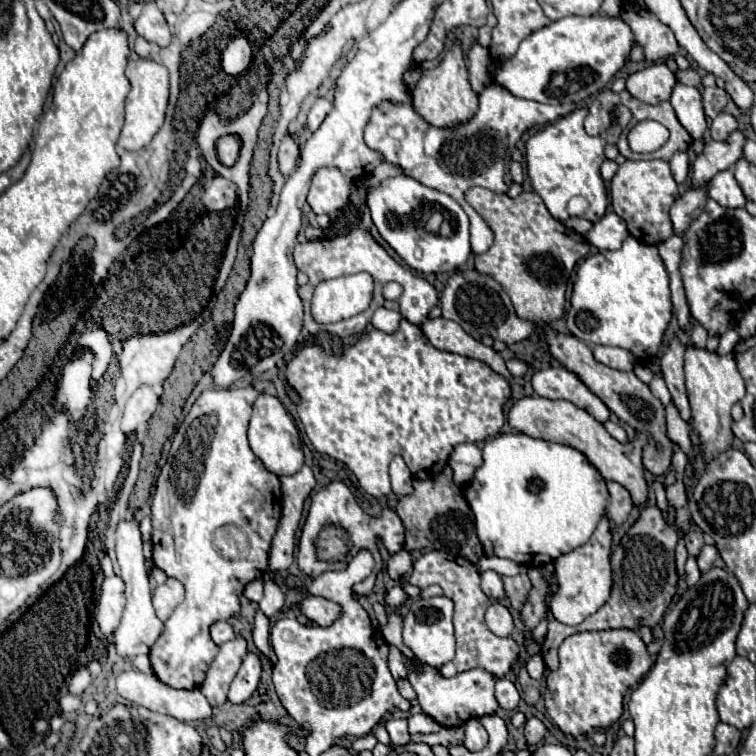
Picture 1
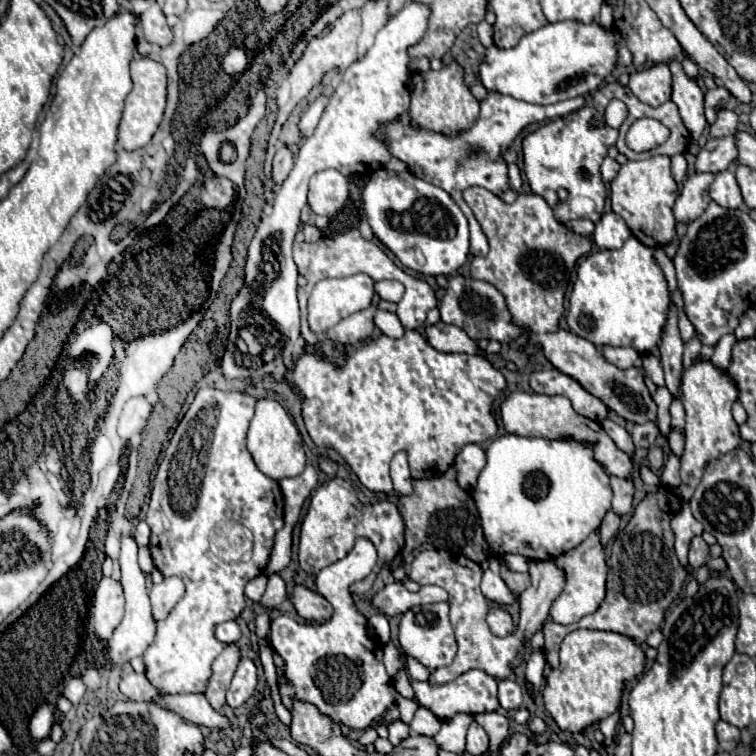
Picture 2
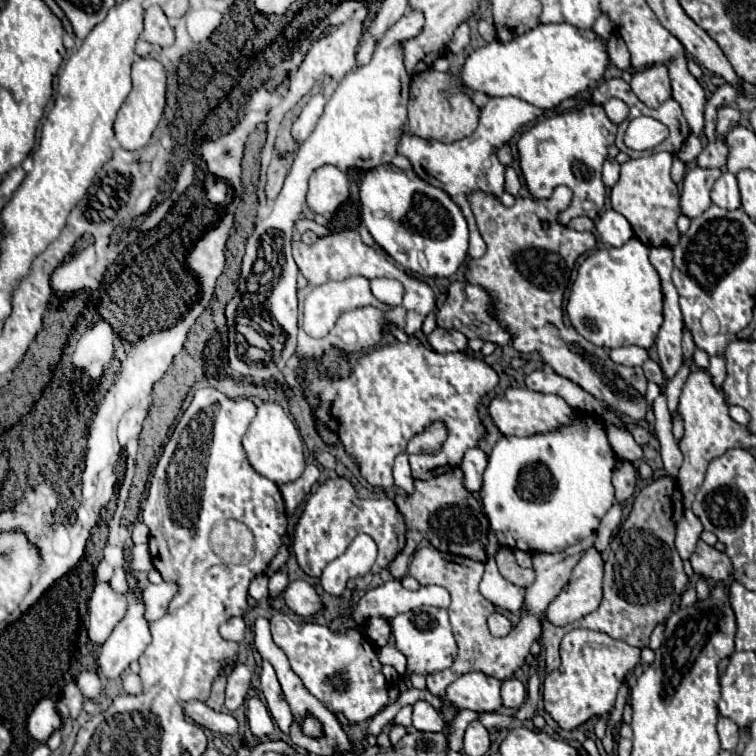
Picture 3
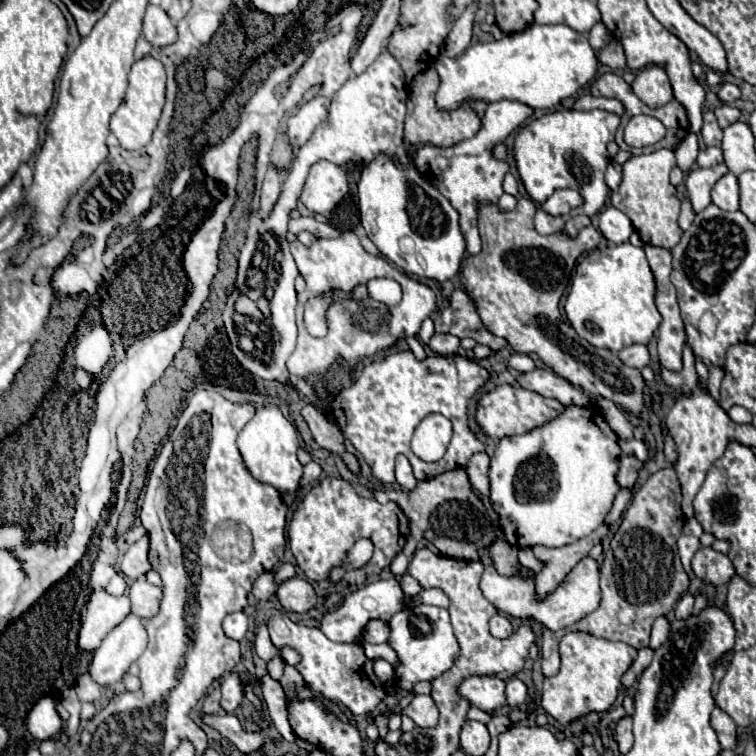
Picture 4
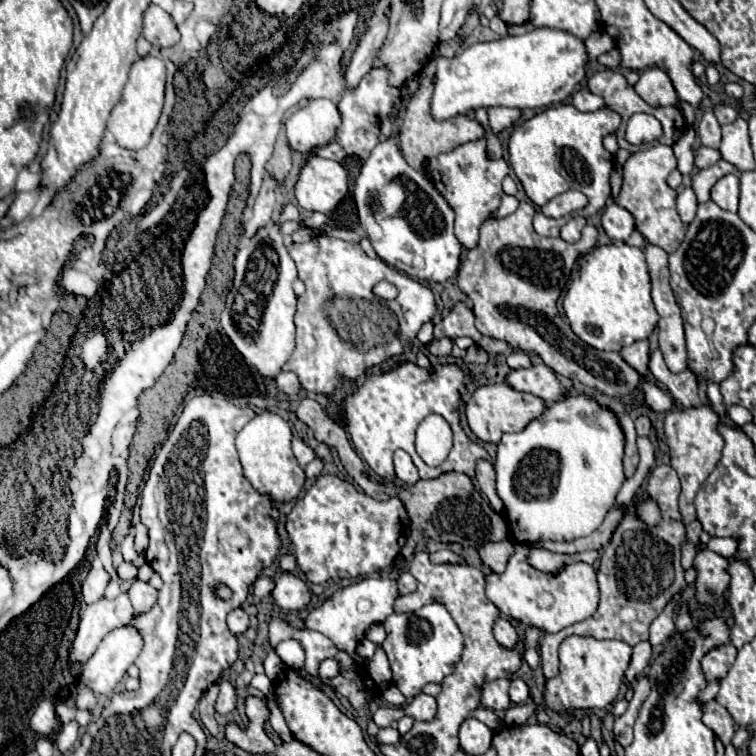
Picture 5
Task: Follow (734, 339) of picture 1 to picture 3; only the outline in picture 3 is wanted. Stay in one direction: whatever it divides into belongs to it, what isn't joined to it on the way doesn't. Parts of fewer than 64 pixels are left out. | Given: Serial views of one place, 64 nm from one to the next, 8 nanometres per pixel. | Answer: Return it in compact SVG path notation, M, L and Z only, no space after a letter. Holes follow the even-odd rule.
M712 356L712 358L710 358L708 374L710 374L712 384L714 384L716 388L722 386L722 382L724 382L724 378L726 378L726 366L724 366L724 358L722 358L722 356Z

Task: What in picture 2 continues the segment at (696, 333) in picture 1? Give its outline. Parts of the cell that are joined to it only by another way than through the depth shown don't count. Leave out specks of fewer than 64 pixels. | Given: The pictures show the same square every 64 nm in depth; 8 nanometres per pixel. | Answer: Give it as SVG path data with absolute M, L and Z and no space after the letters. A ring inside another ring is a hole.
M696 336L692 338L692 342L686 344L686 348L684 348L684 370L688 370L692 366L692 362L698 356L700 348L702 348L702 344L700 344L700 340Z

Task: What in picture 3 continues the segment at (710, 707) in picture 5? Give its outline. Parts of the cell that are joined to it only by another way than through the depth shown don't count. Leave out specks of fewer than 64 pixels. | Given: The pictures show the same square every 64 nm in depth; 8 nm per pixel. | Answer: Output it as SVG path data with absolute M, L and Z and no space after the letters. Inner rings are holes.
M720 716L716 730L718 730L718 736L720 736L720 744L726 746L726 750L734 750L736 744L738 744L738 726L732 720Z

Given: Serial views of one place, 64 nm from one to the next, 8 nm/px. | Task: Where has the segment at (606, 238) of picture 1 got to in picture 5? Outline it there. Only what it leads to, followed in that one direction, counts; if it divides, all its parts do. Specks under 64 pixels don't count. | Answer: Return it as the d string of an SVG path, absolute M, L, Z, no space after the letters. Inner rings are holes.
M610 202L602 214L602 228L612 240L626 240L634 232L634 216L616 202Z

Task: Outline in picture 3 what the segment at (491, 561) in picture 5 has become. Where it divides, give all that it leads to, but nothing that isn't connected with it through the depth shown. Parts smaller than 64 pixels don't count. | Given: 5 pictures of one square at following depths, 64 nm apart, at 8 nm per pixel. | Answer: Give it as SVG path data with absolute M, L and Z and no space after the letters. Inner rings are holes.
M498 546L498 550L496 550L496 564L498 564L498 568L500 568L500 574L502 574L506 580L510 580L512 584L530 586L530 584L534 582L534 570L532 570L532 568L522 568L522 566L518 566L512 548Z

